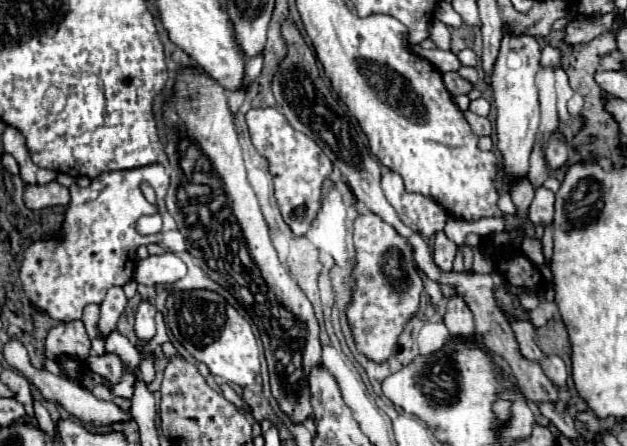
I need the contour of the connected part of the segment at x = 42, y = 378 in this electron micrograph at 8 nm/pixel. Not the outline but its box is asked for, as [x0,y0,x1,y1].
[23,350,131,424]

